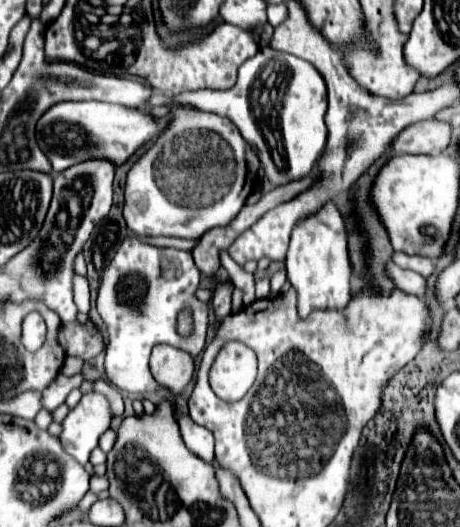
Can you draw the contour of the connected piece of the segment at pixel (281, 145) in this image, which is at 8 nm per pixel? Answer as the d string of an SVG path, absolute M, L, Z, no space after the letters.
M261 47L255 57L251 57L249 61L241 65L239 77L233 89L227 89L227 91L205 89L205 91L181 93L175 97L155 93L151 105L169 105L169 107L179 107L179 105L189 107L191 105L201 111L225 115L237 125L245 141L249 141L249 145L255 149L255 153L261 159L263 171L273 185L285 185L289 181L309 175L315 169L315 163L327 141L327 125L323 119L327 111L327 87L325 87L323 77L311 63L297 59L297 57L279 57L279 53L275 53L271 47Z

